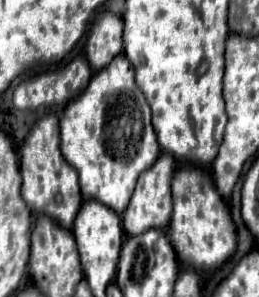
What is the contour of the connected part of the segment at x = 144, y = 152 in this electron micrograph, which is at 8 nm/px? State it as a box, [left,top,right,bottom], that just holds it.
[60,53,160,213]

